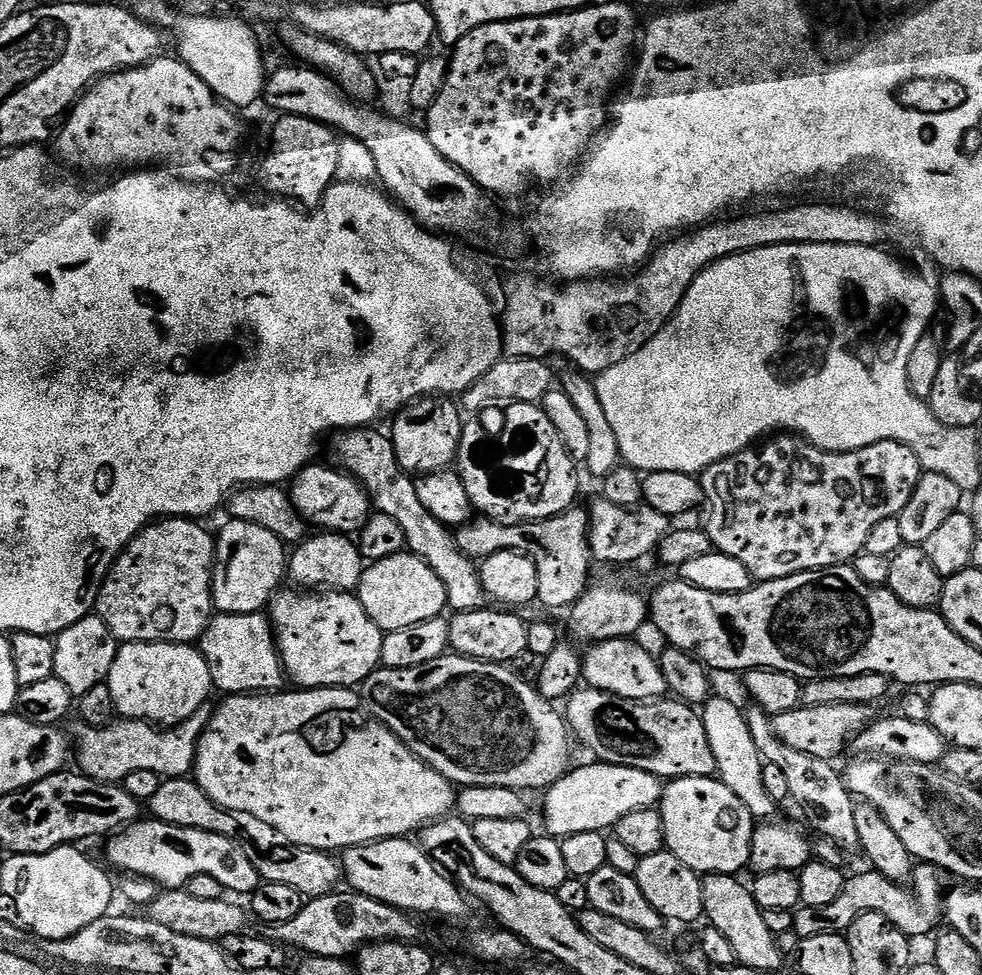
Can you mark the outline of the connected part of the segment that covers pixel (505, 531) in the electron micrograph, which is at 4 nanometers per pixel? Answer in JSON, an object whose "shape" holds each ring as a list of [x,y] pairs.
{"shape":[[[580,506],[567,508],[561,516],[549,520],[530,520],[527,524],[499,524],[496,520],[476,518],[455,533],[454,539],[462,554],[483,562],[499,552],[517,552],[528,556],[538,570],[539,603],[548,608],[573,606],[590,588],[588,571],[594,567],[588,548],[589,513]]]}

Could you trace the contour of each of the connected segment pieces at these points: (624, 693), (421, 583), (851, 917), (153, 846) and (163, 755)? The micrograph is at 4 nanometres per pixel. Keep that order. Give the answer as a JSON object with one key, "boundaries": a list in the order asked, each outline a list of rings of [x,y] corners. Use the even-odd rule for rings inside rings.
{"boundaries":[[[[635,639],[606,640],[593,643],[583,653],[583,683],[590,688],[597,688],[603,692],[614,694],[618,698],[638,700],[641,702],[655,702],[665,699],[670,689],[664,672],[660,668],[660,661],[655,655],[651,656]]],[[[405,550],[390,558],[371,561],[365,567],[358,595],[368,617],[384,629],[385,633],[406,630],[406,626],[418,626],[418,622],[435,620],[445,611],[448,599],[446,586],[438,579],[438,574],[422,562],[422,558]]],[[[917,863],[914,868],[915,896],[910,890],[911,887],[890,882],[890,878],[886,878],[881,872],[867,871],[860,872],[857,876],[849,875],[842,886],[842,894],[838,894],[838,898],[830,906],[799,909],[794,920],[794,930],[799,934],[801,940],[818,934],[845,935],[859,916],[871,912],[882,914],[894,927],[905,932],[910,938],[937,931],[936,923],[942,920],[946,912],[946,893],[950,888],[949,873],[933,864]]],[[[144,818],[115,833],[107,844],[108,860],[120,874],[152,880],[164,890],[187,889],[191,880],[205,876],[222,882],[229,893],[237,892],[238,895],[247,897],[262,883],[246,850],[242,850],[242,846],[238,846],[238,842],[230,838],[222,838],[222,834],[206,834],[206,830],[186,830],[182,826],[170,826],[161,820]]],[[[205,706],[199,708],[188,720],[183,720],[175,726],[157,727],[147,720],[117,719],[105,728],[91,728],[89,724],[81,723],[80,729],[74,736],[74,760],[77,760],[79,771],[91,780],[97,780],[103,784],[120,784],[130,774],[137,770],[154,770],[162,778],[173,776],[188,776],[196,766],[196,751],[200,746],[200,740],[208,729],[208,723],[212,721],[213,709]]]]}

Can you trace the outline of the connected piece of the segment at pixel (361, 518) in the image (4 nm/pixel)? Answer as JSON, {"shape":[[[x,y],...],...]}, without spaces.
{"shape":[[[319,462],[309,464],[291,481],[290,497],[305,524],[326,532],[359,533],[361,526],[374,511],[368,491],[360,485],[356,477],[348,475],[339,467],[327,468]]]}

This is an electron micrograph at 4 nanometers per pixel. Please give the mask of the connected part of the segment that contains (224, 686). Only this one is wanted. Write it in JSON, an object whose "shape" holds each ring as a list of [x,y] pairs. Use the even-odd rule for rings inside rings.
{"shape":[[[264,612],[213,615],[198,647],[212,675],[212,683],[224,694],[272,694],[285,683],[284,664],[276,646],[276,633]]]}

